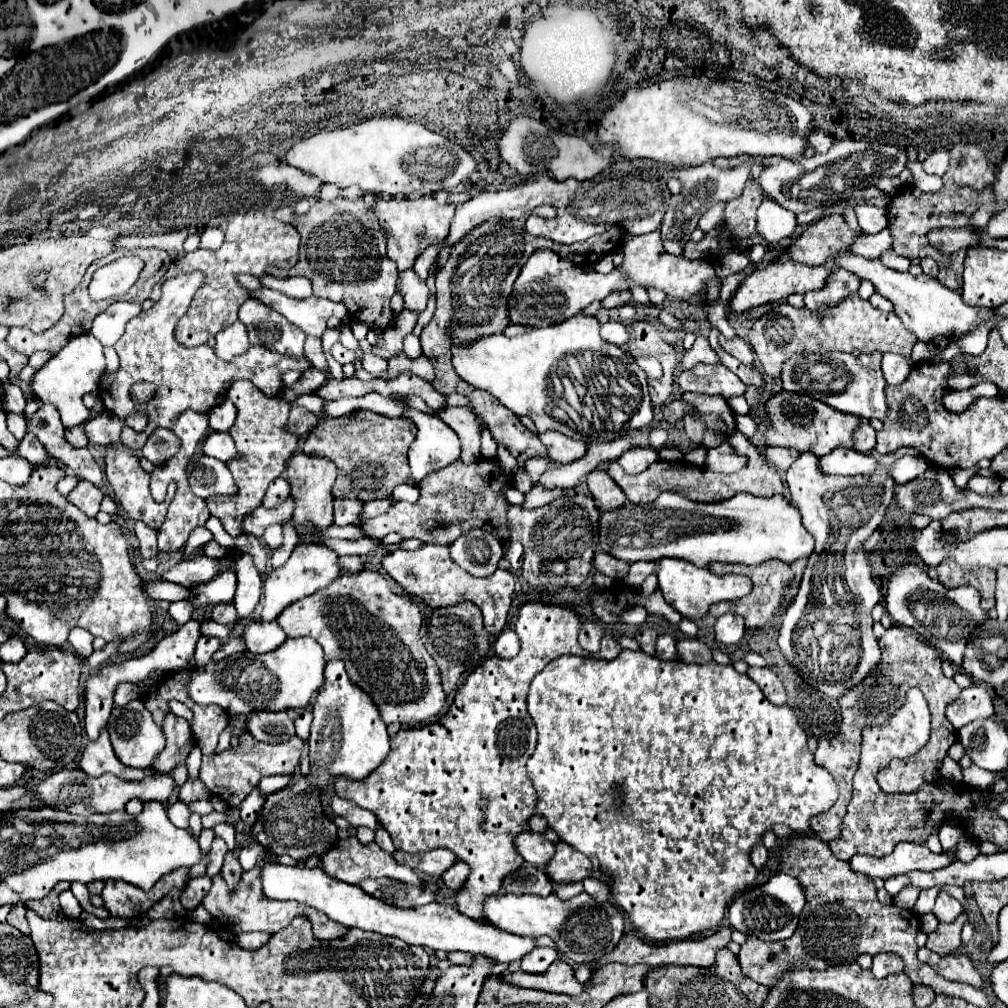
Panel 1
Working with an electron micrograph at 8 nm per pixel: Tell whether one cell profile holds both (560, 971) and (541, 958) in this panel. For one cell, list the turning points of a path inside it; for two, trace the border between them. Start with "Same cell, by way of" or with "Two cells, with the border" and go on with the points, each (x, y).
Two cells, with the border (521, 968), (528, 973), (544, 974), (544, 971), (547, 971), (548, 967), (552, 966), (552, 963), (561, 958)

